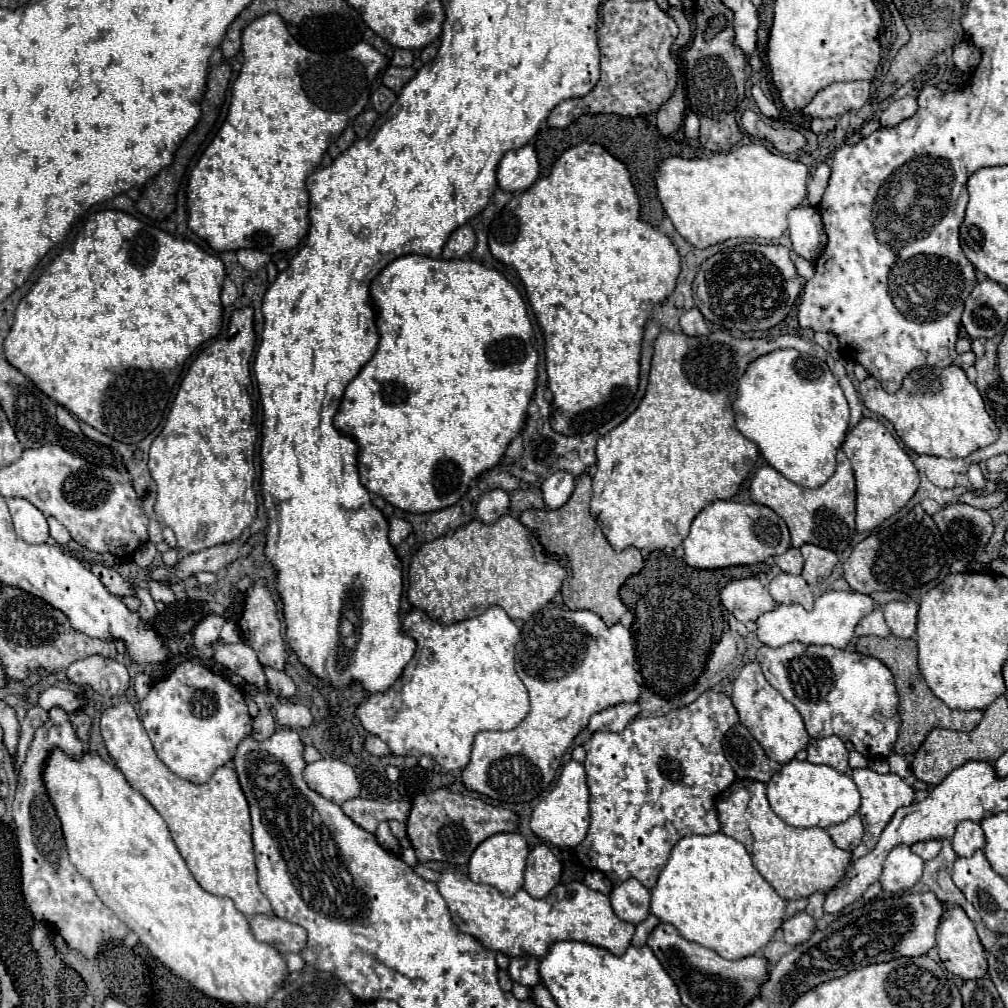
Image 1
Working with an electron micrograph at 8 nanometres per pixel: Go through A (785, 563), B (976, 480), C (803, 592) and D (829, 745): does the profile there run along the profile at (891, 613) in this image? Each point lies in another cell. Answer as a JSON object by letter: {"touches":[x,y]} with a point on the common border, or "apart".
{"A":"apart","B":"apart","C":"apart","D":"apart"}

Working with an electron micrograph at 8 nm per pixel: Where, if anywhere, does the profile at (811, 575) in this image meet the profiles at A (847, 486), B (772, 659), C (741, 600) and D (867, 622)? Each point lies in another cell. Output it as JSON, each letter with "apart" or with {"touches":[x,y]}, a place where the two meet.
{"A":{"touches":[820,546]},"B":"apart","C":"apart","D":"apart"}

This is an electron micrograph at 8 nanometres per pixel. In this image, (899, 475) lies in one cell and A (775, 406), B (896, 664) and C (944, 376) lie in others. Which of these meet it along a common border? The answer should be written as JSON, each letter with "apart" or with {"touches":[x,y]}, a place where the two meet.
{"A":{"touches":[844,439]},"B":"apart","C":{"touches":[905,448]}}

